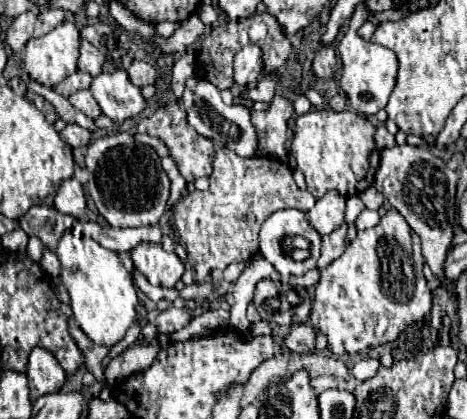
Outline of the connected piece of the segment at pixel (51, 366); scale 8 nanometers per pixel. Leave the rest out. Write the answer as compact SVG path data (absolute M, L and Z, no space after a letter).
M36 347L30 353L26 377L30 385L30 399L36 401L46 393L58 393L66 381L66 371L60 367L56 357L52 357L52 353Z

